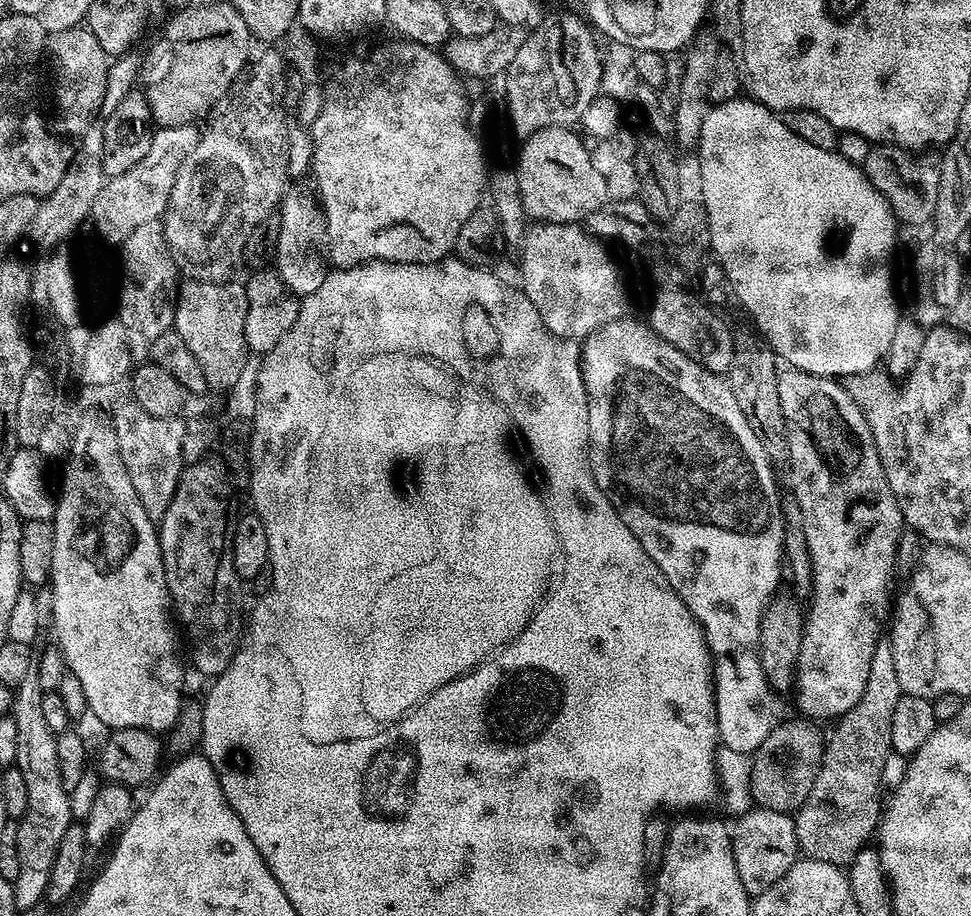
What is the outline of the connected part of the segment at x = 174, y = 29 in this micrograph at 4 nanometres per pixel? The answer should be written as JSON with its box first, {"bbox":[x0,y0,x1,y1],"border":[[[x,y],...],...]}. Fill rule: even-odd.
{"bbox":[142,2,254,128],"border":[[[217,2],[214,6],[197,8],[189,6],[179,9],[173,16],[176,17],[165,26],[160,41],[149,50],[148,56],[146,52],[142,60],[142,91],[148,99],[153,121],[162,128],[196,124],[199,116],[206,115],[227,94],[228,87],[239,78],[244,63],[246,68],[253,55],[252,44],[254,45],[251,30],[246,22],[242,22],[242,14],[238,14],[238,10],[230,2]]]}

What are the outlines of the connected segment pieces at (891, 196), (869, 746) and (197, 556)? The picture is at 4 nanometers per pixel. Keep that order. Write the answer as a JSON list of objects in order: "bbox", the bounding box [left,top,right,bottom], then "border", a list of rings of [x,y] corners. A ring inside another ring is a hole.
[{"bbox":[862,142,939,224],"border":[[[889,142],[876,144],[862,165],[868,181],[887,198],[892,206],[892,213],[897,221],[904,224],[924,224],[933,219],[935,203],[938,200],[939,170],[935,163],[919,164],[911,160],[909,153],[903,148]]]},{"bbox":[795,639,901,866],"border":[[[891,639],[876,642],[874,658],[870,658],[870,678],[862,698],[844,716],[839,717],[836,729],[824,746],[824,762],[814,778],[814,786],[806,802],[795,813],[796,837],[800,852],[809,860],[847,866],[860,849],[873,839],[882,819],[880,779],[884,763],[893,751],[891,719],[894,706],[901,696],[898,670],[894,670],[894,650]]]},{"bbox":[158,458,246,678],"border":[[[205,458],[189,464],[180,473],[174,498],[170,498],[170,506],[166,506],[166,514],[158,521],[168,594],[174,605],[175,615],[182,625],[183,635],[184,632],[188,635],[188,644],[192,647],[192,664],[202,675],[208,676],[207,678],[221,676],[226,666],[230,666],[246,632],[246,608],[244,612],[244,596],[240,593],[242,581],[240,575],[234,570],[230,551],[228,499],[232,496],[231,486],[233,487],[228,468],[223,460]]]}]

